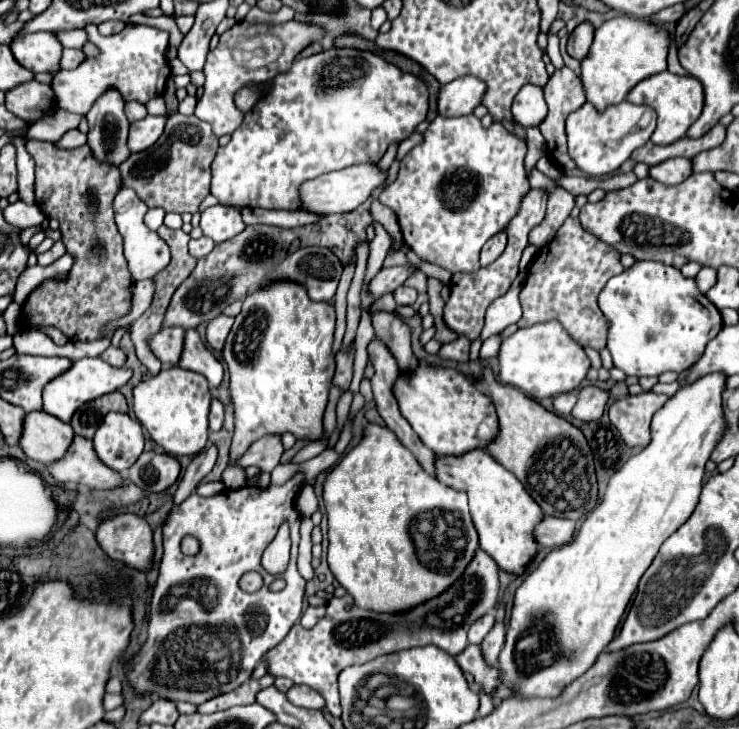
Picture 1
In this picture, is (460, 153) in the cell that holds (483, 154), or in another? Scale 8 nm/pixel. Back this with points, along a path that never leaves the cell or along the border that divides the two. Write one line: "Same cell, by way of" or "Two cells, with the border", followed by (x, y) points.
Same cell, by way of (471, 138)

